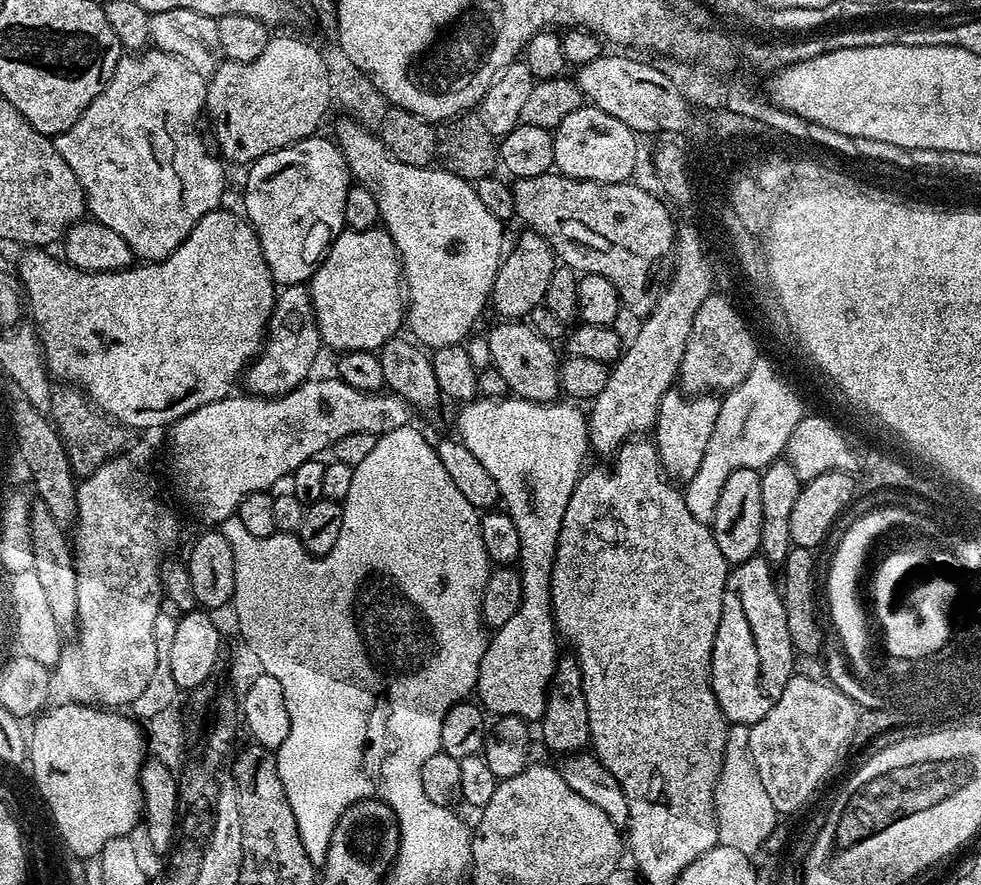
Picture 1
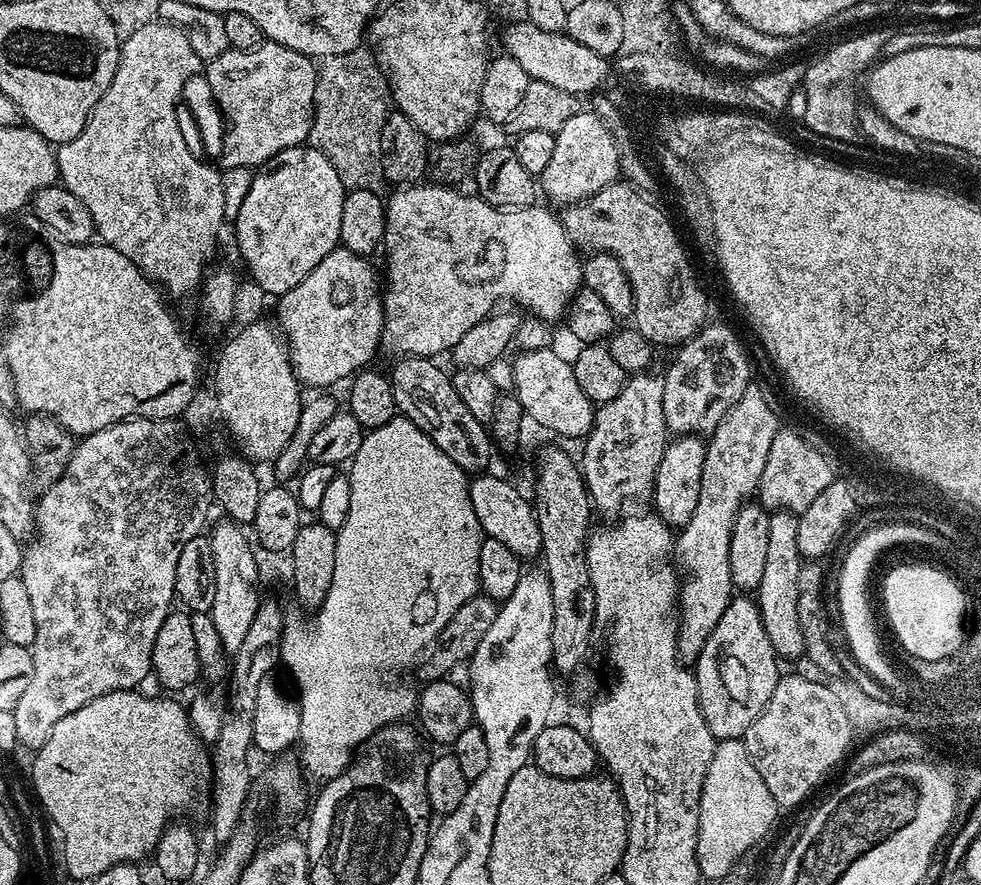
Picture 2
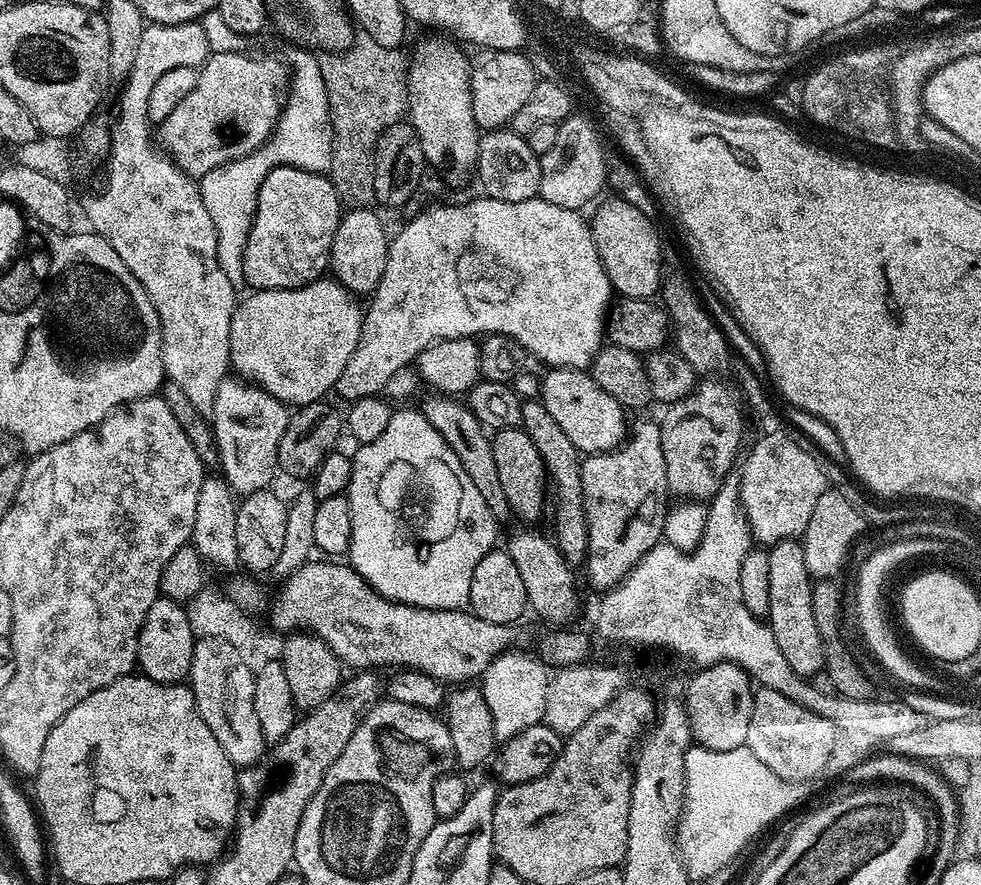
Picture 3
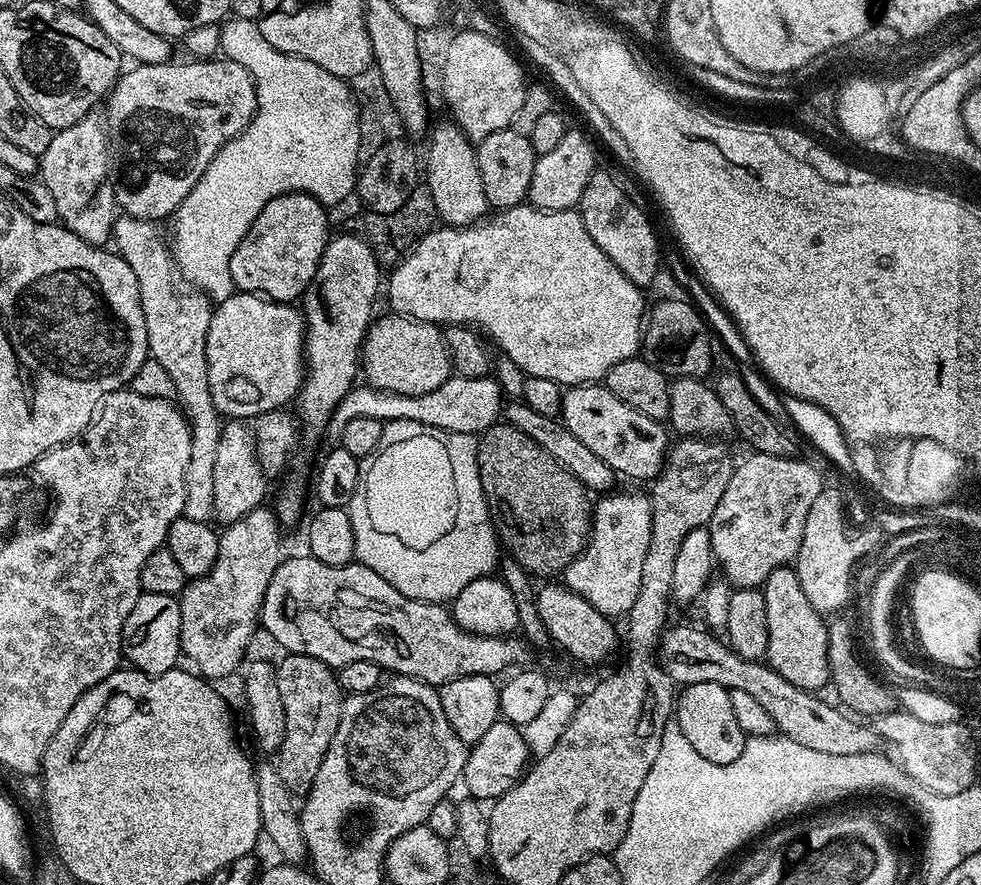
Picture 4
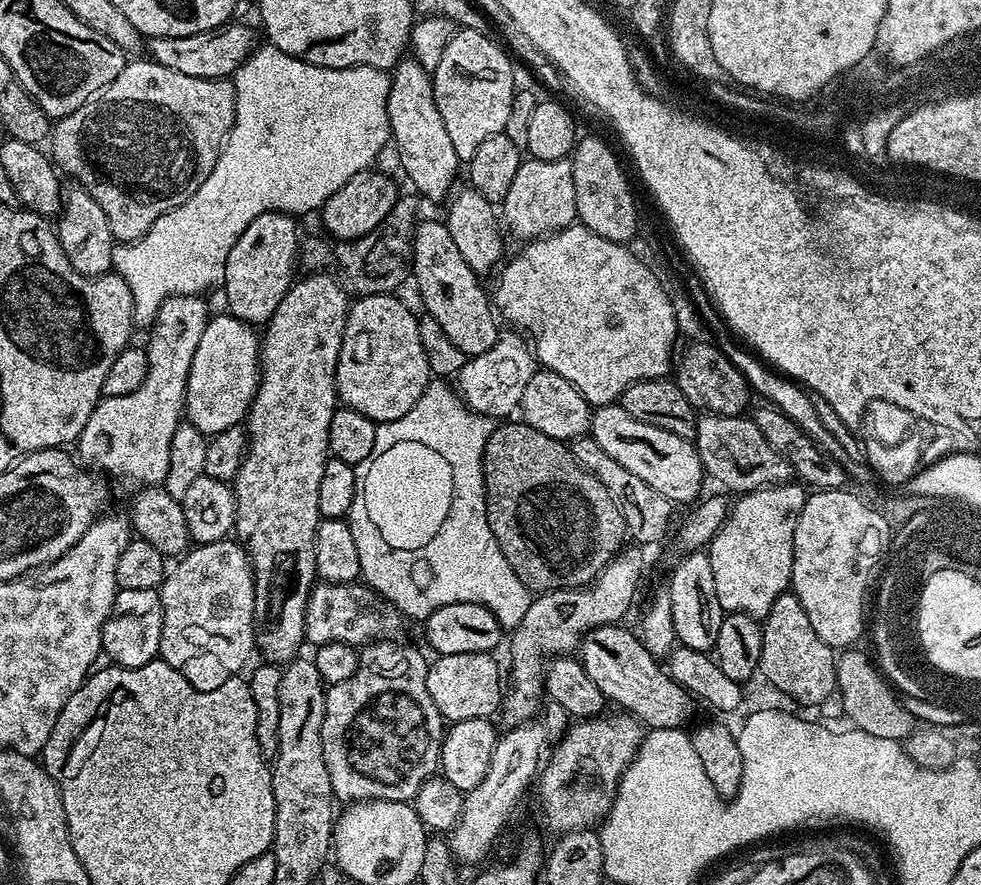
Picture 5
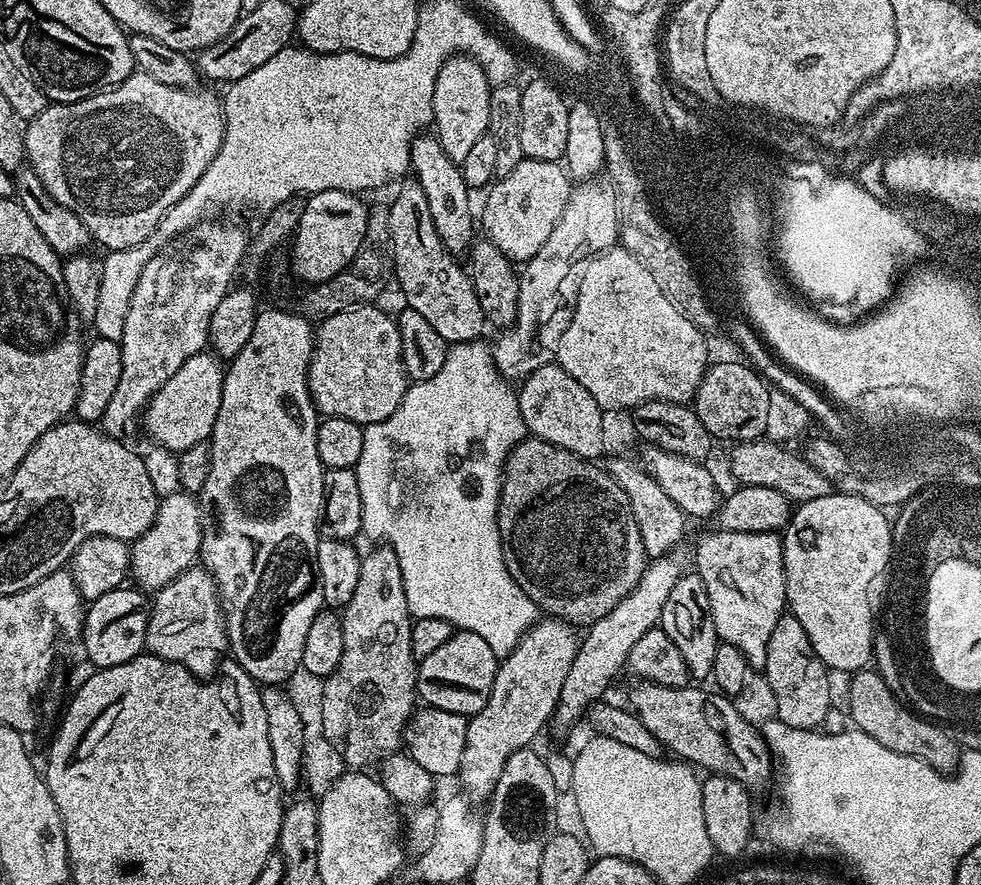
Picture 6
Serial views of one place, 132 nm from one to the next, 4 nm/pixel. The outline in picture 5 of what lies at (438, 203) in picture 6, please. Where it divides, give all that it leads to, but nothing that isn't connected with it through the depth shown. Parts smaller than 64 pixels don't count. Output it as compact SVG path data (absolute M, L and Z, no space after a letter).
M404 58L391 69L390 79L392 85L388 91L386 110L390 140L393 145L396 143L396 156L421 197L447 201L457 183L456 171L459 168L461 171L462 161L458 154L454 154L454 145L450 143L442 114L438 114L429 69L423 68L414 58Z

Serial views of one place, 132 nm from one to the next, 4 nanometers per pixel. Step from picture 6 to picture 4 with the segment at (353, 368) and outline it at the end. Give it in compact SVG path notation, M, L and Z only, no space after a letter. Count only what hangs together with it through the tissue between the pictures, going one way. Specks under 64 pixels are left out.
M399 314L377 315L364 335L360 368L371 387L394 394L421 396L438 390L453 375L452 359L443 331L435 324Z

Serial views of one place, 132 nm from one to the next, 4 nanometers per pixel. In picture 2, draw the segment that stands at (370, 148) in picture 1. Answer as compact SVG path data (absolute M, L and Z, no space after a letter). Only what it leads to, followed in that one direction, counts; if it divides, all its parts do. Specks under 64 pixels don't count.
M417 182L411 186L400 186L395 189L396 192L392 197L387 197L386 207L384 209L384 239L382 241L382 252L388 255L388 284L386 280L386 287L382 292L382 299L384 301L384 335L382 337L383 343L385 345L389 344L397 354L403 354L404 356L424 356L436 358L439 357L439 352L447 353L452 349L453 346L458 342L458 338L462 338L462 334L466 334L466 330L470 330L470 326L478 326L478 322L482 322L490 313L497 307L496 304L499 300L513 300L516 305L519 306L525 313L537 316L539 320L546 320L549 322L556 322L556 319L563 317L568 311L568 305L571 304L574 297L576 297L577 292L580 291L582 287L582 281L584 279L584 269L582 267L581 257L576 257L578 255L578 249L575 244L573 244L572 239L566 234L564 229L564 223L559 215L556 216L552 212L547 212L546 209L540 208L541 206L533 206L530 208L495 208L492 204L486 203L486 201L480 199L479 195L471 194L472 196L467 196L466 193L460 192L464 190L457 190L452 186L445 186L443 184L434 184L431 182Z

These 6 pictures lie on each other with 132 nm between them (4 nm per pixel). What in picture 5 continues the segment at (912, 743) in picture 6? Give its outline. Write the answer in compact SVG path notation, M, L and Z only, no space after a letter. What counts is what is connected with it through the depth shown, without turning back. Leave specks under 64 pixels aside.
M856 646L849 647L841 651L836 658L836 690L842 694L845 717L849 721L852 719L853 729L874 734L874 738L907 741L918 728L913 709L908 709L896 697L895 690L891 688L893 685L885 679L880 668L872 660L868 661L867 654L859 652L858 649Z

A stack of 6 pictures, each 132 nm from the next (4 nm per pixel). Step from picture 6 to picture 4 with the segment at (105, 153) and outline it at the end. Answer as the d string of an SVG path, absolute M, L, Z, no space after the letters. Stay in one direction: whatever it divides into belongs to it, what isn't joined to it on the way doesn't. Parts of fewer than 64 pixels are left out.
M192 58L189 61L189 64L176 64L177 62L169 62L167 64L136 64L132 66L129 72L127 69L117 79L116 83L112 86L110 95L107 97L108 120L106 116L106 131L109 141L114 145L115 155L118 157L119 175L120 172L124 175L121 180L120 177L118 180L116 202L119 211L125 216L133 216L139 220L150 220L153 222L163 221L163 216L165 218L171 217L178 205L186 198L186 194L190 194L190 190L194 190L198 178L202 178L206 166L210 166L210 162L218 154L221 146L233 140L250 123L253 116L256 115L256 79L246 70L246 66L238 66L238 62L223 58Z

